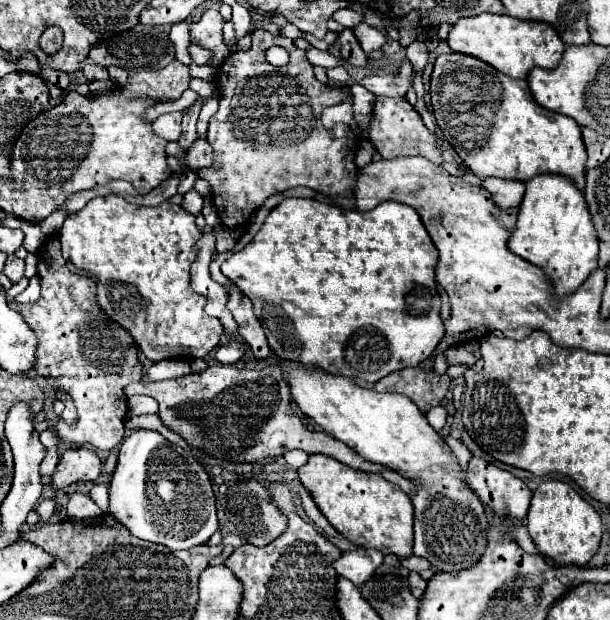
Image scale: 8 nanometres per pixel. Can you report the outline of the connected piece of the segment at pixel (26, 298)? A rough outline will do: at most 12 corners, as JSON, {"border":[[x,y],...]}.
{"border":[[40,279],[30,285],[16,297],[18,303],[32,303],[40,297]]}

